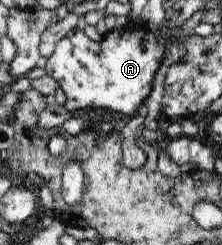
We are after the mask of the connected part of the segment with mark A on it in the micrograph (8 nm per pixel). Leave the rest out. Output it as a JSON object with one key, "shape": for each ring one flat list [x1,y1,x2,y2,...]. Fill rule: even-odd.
{"shape":[[169,16,162,21,160,29,150,31,108,31,100,41,93,41,78,27,61,39,48,58,46,74,53,77,67,97,66,109,71,112,92,107,106,107,124,115,137,114,152,91,155,76,168,53,168,46,178,43,181,26,176,35,171,34]]}

